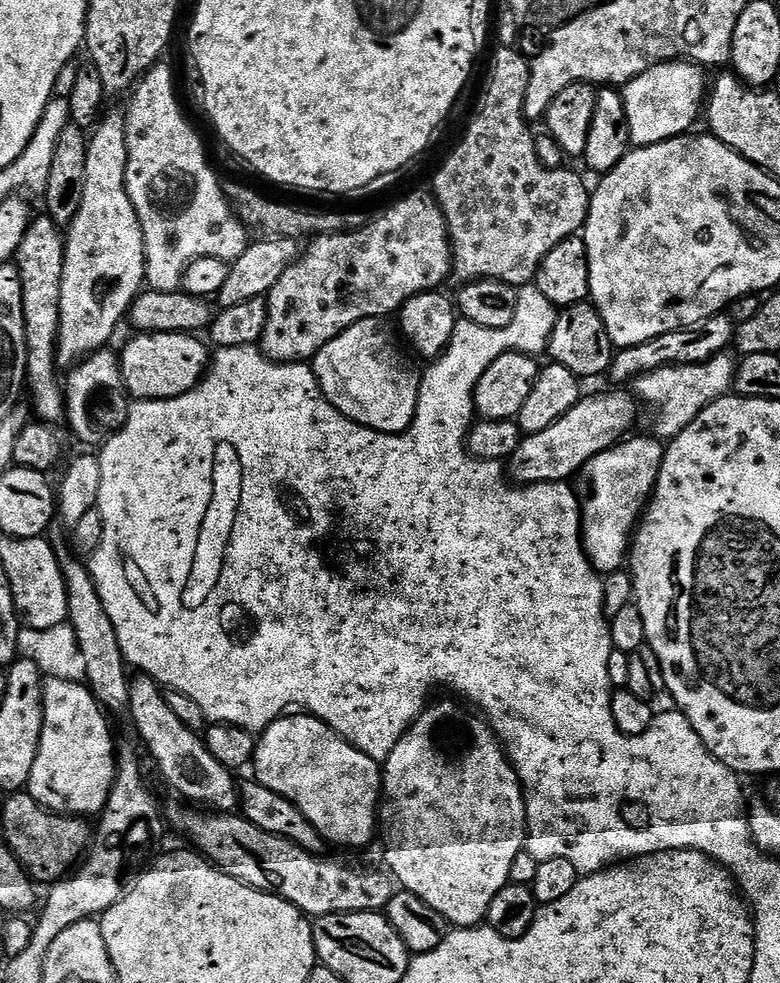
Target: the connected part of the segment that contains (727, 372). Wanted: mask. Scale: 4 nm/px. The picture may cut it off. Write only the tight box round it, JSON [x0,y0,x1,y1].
[634,354,737,438]

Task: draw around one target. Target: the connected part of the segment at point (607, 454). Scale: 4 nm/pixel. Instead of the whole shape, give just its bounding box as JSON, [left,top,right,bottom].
[578,435,666,574]

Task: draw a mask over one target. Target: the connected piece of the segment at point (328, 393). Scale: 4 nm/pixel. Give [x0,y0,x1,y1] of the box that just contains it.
[310,316,421,436]

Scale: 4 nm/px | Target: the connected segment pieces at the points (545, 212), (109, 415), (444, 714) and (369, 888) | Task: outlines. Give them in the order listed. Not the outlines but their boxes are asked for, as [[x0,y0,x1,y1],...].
[[431,48,590,286],[66,350,130,446],[378,700,528,928],[167,806,398,918]]

